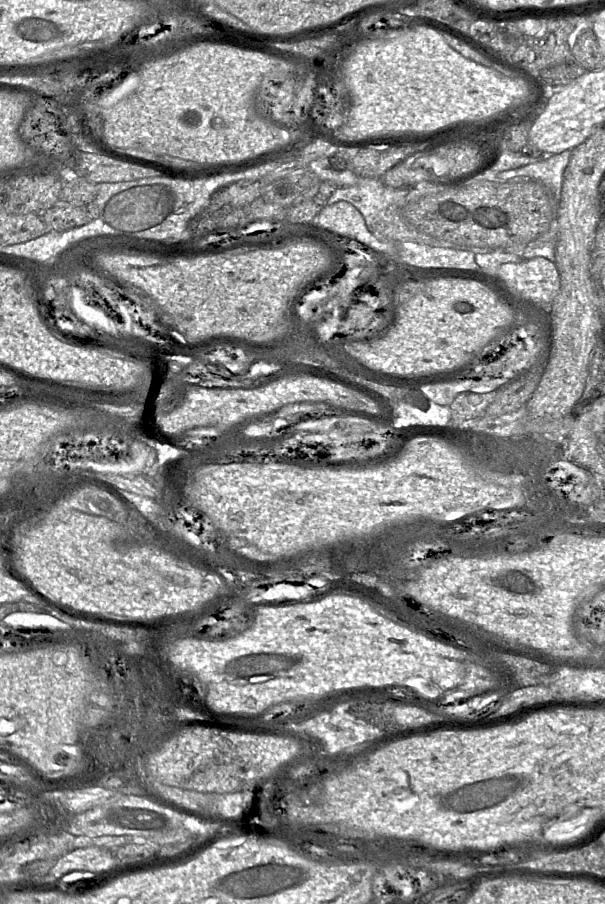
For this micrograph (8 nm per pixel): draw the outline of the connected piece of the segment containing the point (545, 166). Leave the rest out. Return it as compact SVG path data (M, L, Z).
M571 150L553 154L546 159L513 169L516 178L532 178L541 182L556 197L562 191L564 171L570 161Z

